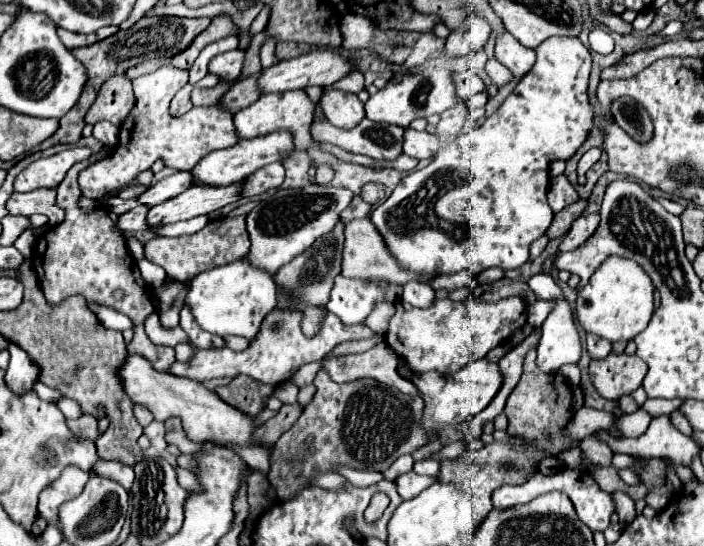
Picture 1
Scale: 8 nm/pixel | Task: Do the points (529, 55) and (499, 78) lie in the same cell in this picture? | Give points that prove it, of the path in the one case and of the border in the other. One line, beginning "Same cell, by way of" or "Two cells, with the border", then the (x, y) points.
Two cells, with the border (494, 57), (499, 62), (501, 62), (503, 66), (506, 66), (511, 71), (513, 77)

